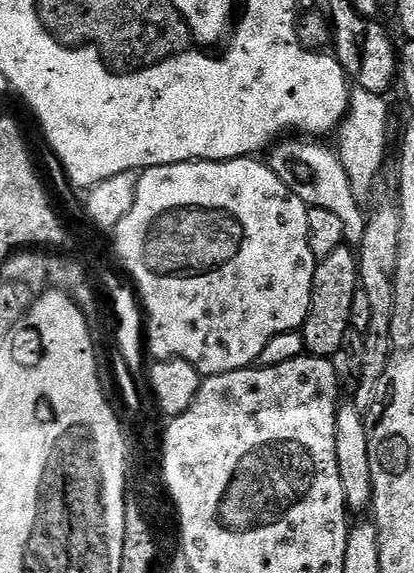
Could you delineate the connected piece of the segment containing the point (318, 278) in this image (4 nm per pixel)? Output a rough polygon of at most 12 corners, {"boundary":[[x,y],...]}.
{"boundary":[[321,258],[301,328],[305,350],[333,358],[351,330],[359,258]]}

